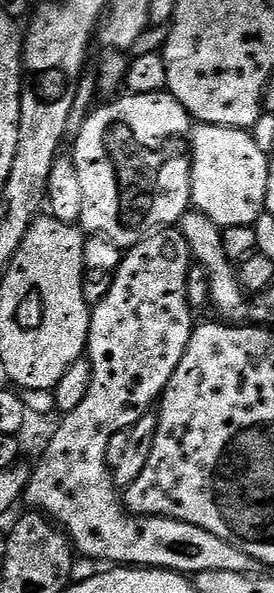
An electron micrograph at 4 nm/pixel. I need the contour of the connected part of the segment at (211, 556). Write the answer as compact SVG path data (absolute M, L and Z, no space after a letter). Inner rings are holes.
M179 228L162 229L159 233L152 233L146 239L139 241L133 249L127 250L123 254L124 257L120 261L120 266L116 269L116 274L110 277L108 281L108 290L106 291L106 299L102 299L102 303L91 306L90 312L90 331L88 332L88 348L86 350L86 360L92 368L92 378L90 379L90 391L86 391L86 399L82 399L82 403L78 403L78 407L74 407L74 411L63 414L59 419L60 426L52 433L52 438L48 441L48 446L44 449L44 454L40 457L40 462L29 472L28 485L24 489L22 498L23 504L29 510L35 511L48 518L49 521L55 523L59 528L63 529L68 540L72 542L73 550L77 554L80 553L84 557L89 557L92 561L109 561L107 564L112 567L139 567L141 569L168 569L171 573L182 573L185 575L195 575L202 571L234 571L235 573L252 573L257 568L258 562L250 555L246 555L246 551L242 551L238 547L234 547L234 543L226 543L226 539L218 539L218 535L206 531L203 527L194 527L194 523L182 523L178 519L170 519L169 517L139 517L137 513L129 513L124 506L121 490L116 484L113 466L108 464L108 444L114 435L125 432L132 428L134 423L138 423L138 419L149 416L148 409L157 404L160 398L164 396L164 388L170 383L170 379L174 375L174 371L178 367L178 363L182 363L182 355L186 355L186 347L190 343L190 335L194 328L194 310L188 306L186 299L186 275L188 274L189 265L193 264L192 253L188 250L186 239L180 234Z

